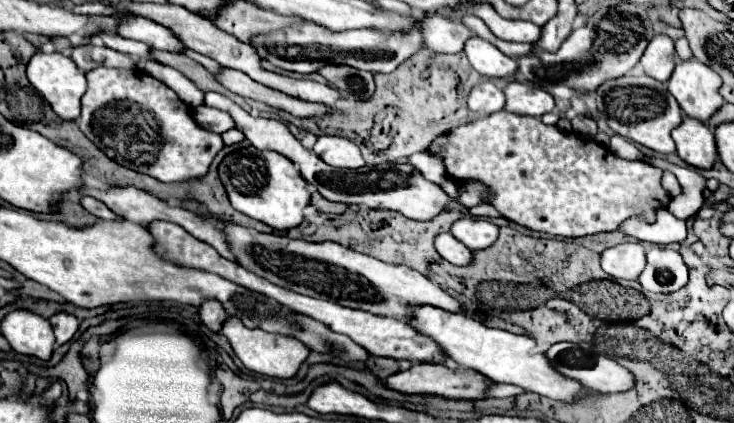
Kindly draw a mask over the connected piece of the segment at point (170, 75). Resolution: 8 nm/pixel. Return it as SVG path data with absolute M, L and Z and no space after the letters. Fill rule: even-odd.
M135 59L135 67L159 81L163 81L167 87L171 87L189 107L199 107L203 105L203 91L193 83L189 81L183 73L179 73L177 69L171 69L167 65L161 65L157 63L155 59Z

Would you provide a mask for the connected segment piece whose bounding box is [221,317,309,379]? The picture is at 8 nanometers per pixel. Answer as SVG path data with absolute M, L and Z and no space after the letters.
M227 317L225 325L223 325L223 331L221 331L235 355L241 359L241 363L249 369L249 371L255 371L259 375L265 375L265 377L277 377L277 379L291 379L297 375L301 363L307 359L309 355L309 349L299 343L297 339L293 337L283 337L283 335L271 335L271 333L265 333L261 329L247 329L243 327L243 323L235 317Z

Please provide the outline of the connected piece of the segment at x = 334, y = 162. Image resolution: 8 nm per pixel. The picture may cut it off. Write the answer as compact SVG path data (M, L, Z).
M323 135L317 139L313 151L327 165L337 167L337 169L359 169L365 165L365 159L361 157L359 147L355 143L343 139L343 137Z

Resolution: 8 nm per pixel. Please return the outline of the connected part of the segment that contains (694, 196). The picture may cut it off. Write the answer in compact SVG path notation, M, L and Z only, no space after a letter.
M647 157L646 161L663 171L669 170L675 173L675 177L681 183L683 193L673 197L669 203L669 211L679 217L679 219L689 219L691 215L697 213L703 205L703 189L705 189L705 179L697 175L692 167L679 167L678 165L668 162L661 157Z

